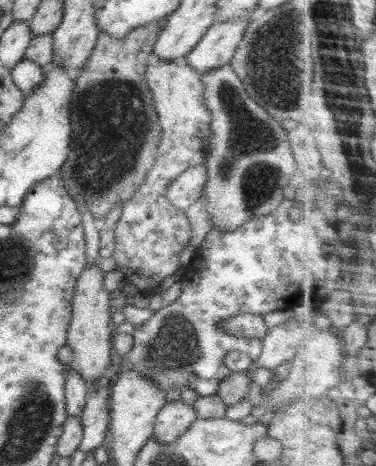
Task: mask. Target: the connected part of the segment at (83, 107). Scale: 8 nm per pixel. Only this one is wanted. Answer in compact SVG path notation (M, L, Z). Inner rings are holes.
M153 21L122 39L101 31L86 67L70 71L75 83L70 102L71 142L60 177L80 211L86 208L96 219L105 218L118 201L124 204L132 198L153 166L161 127L145 71L161 28Z

